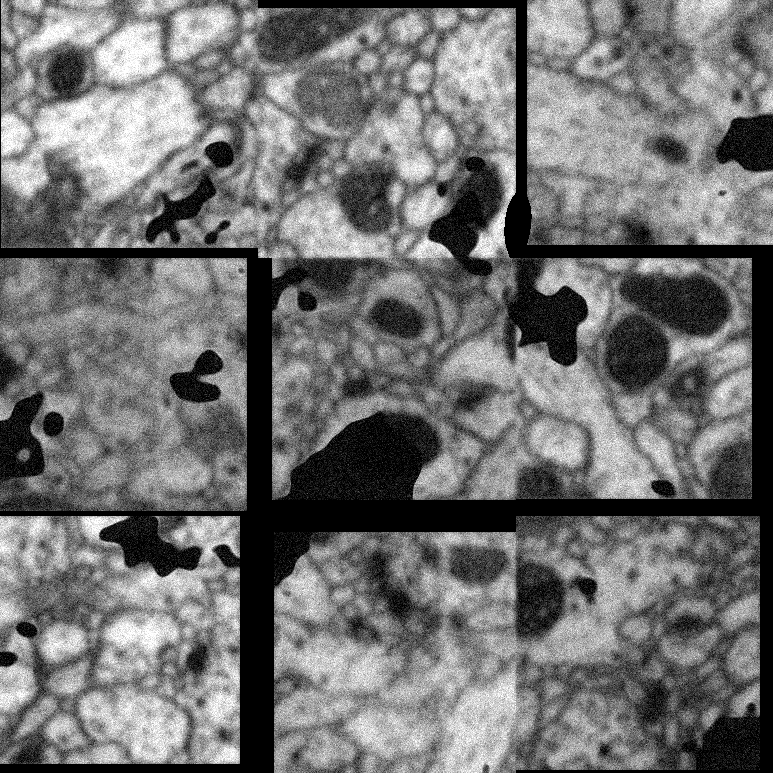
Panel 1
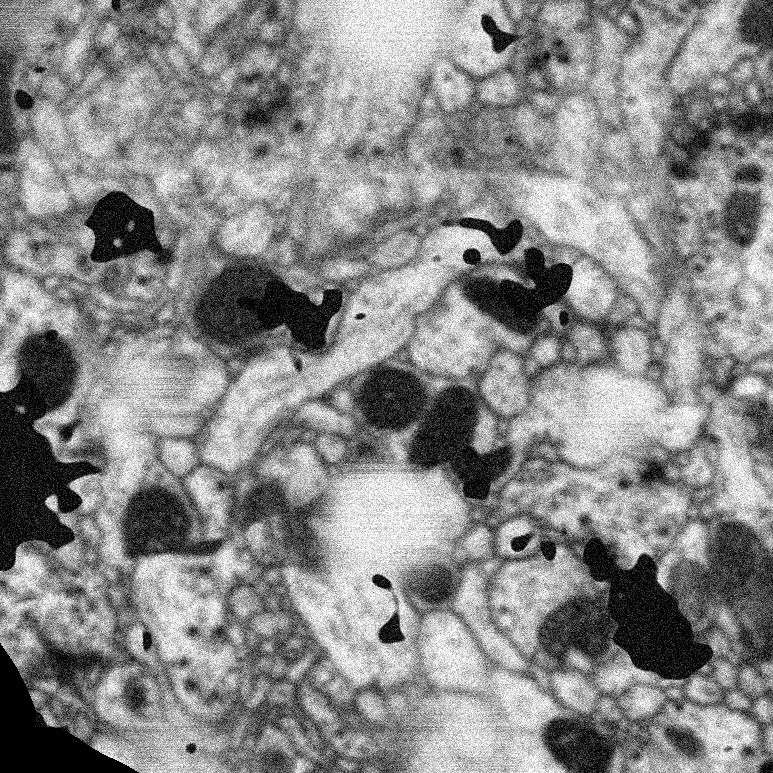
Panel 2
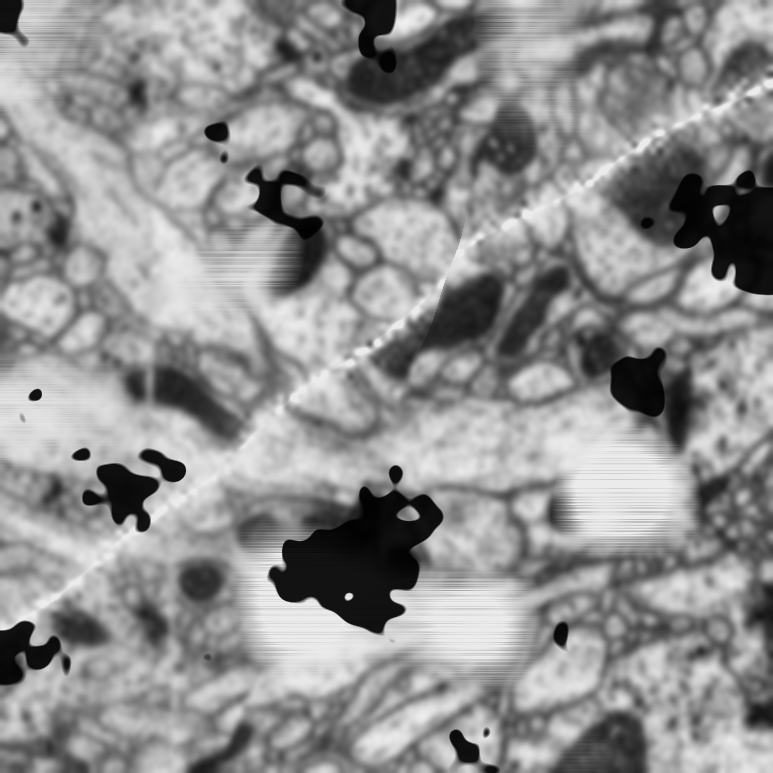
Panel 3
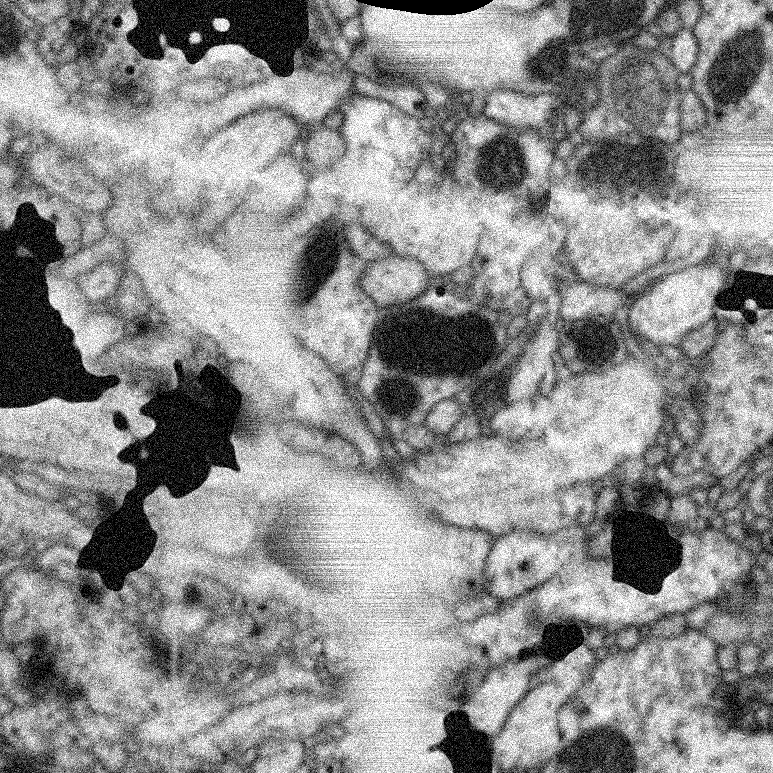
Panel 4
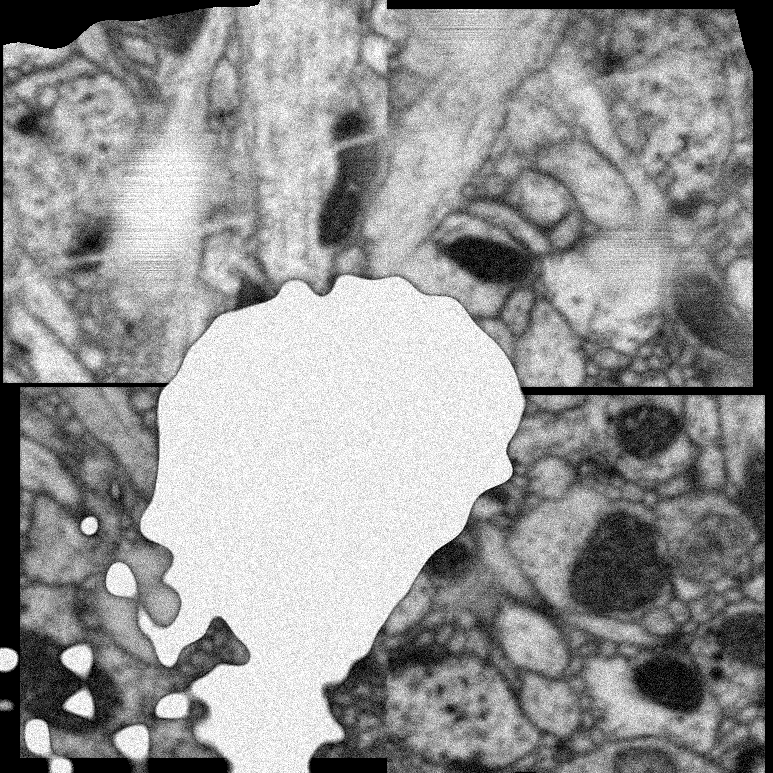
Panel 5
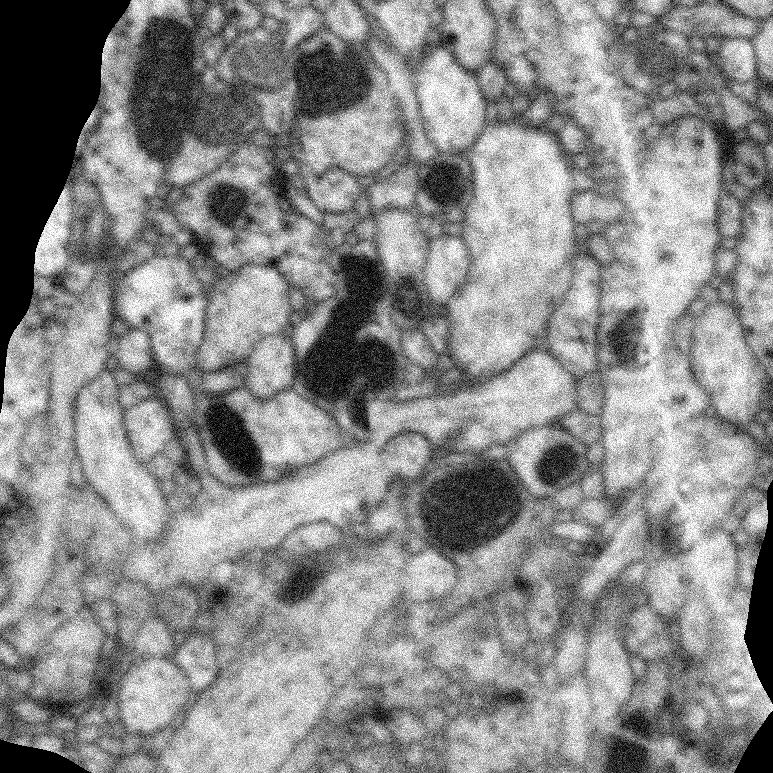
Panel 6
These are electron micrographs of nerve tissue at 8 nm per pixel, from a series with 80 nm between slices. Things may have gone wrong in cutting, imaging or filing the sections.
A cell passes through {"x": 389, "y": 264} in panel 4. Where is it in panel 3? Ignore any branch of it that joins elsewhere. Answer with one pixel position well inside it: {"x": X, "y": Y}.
{"x": 387, "y": 291}

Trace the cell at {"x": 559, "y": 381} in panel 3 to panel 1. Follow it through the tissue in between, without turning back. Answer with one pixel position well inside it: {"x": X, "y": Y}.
{"x": 8, "y": 136}

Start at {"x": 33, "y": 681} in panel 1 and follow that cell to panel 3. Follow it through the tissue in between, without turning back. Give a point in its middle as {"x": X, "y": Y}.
{"x": 251, "y": 195}

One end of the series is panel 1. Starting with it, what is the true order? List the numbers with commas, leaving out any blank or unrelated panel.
1, 2, 6, 4, 5, 3

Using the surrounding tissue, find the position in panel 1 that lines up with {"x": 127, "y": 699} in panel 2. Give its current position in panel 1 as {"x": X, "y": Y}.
{"x": 697, "y": 636}

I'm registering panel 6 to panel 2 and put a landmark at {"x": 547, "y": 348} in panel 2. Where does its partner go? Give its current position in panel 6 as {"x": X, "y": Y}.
{"x": 211, "y": 387}

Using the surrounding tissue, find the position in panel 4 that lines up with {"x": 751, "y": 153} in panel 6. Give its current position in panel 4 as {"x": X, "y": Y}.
{"x": 737, "y": 617}

